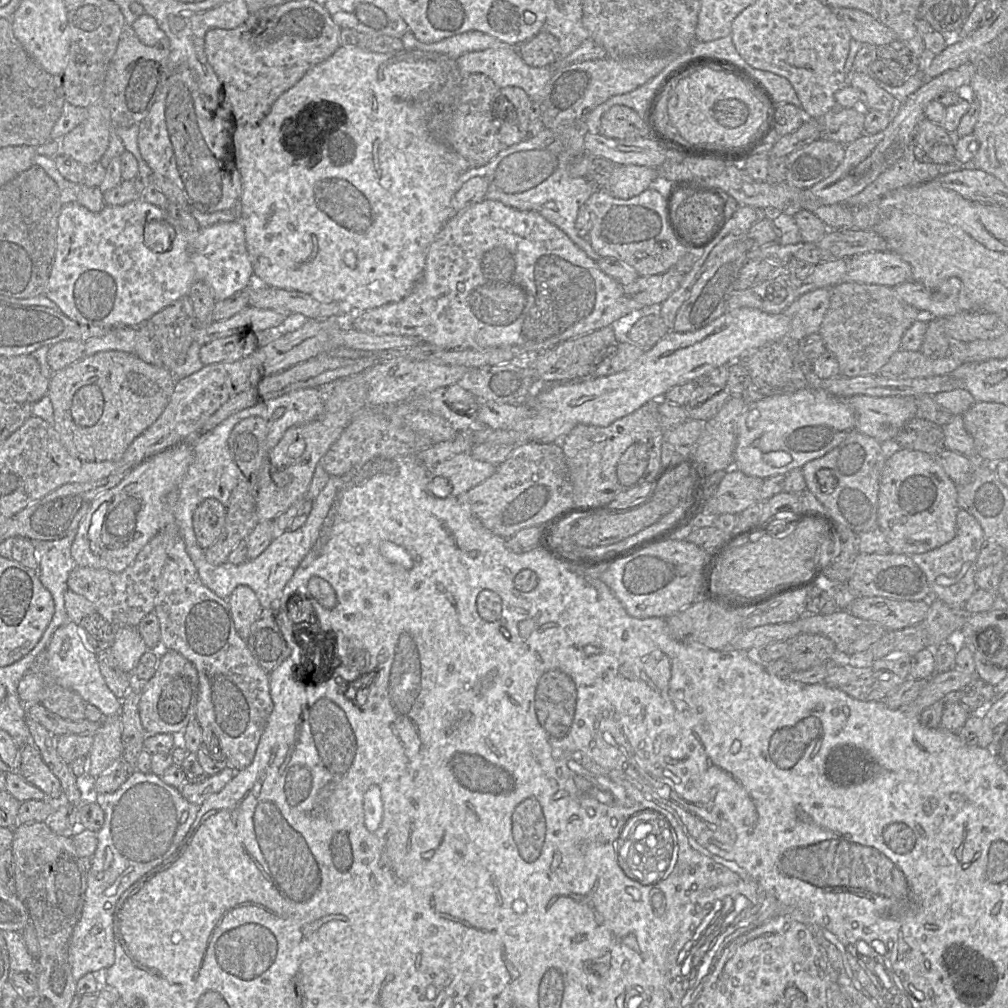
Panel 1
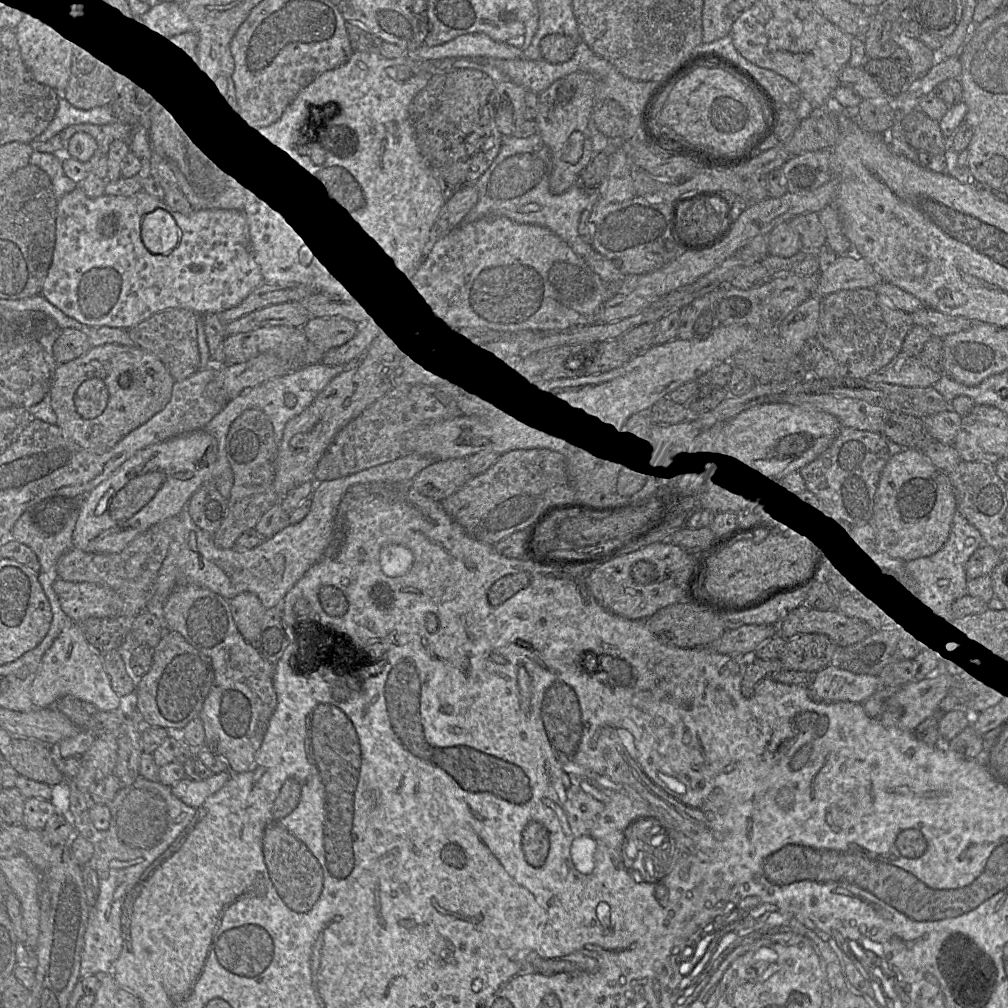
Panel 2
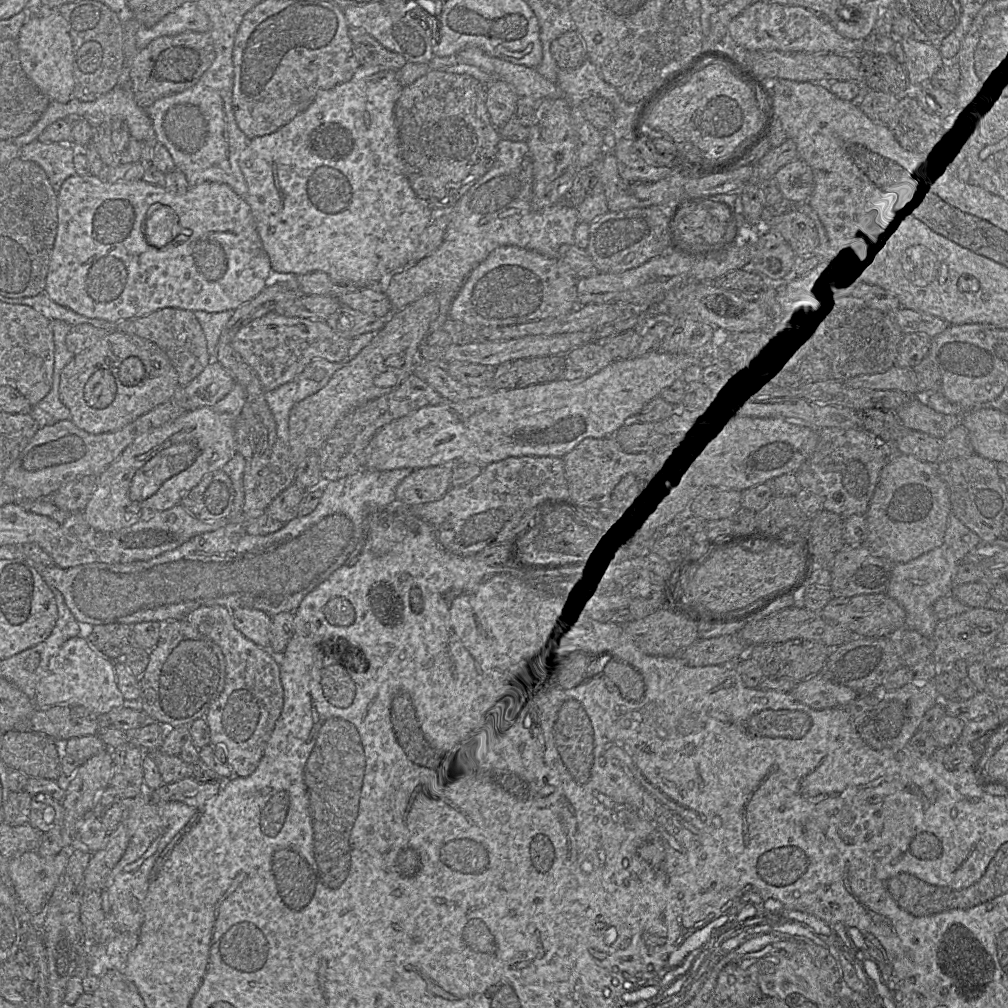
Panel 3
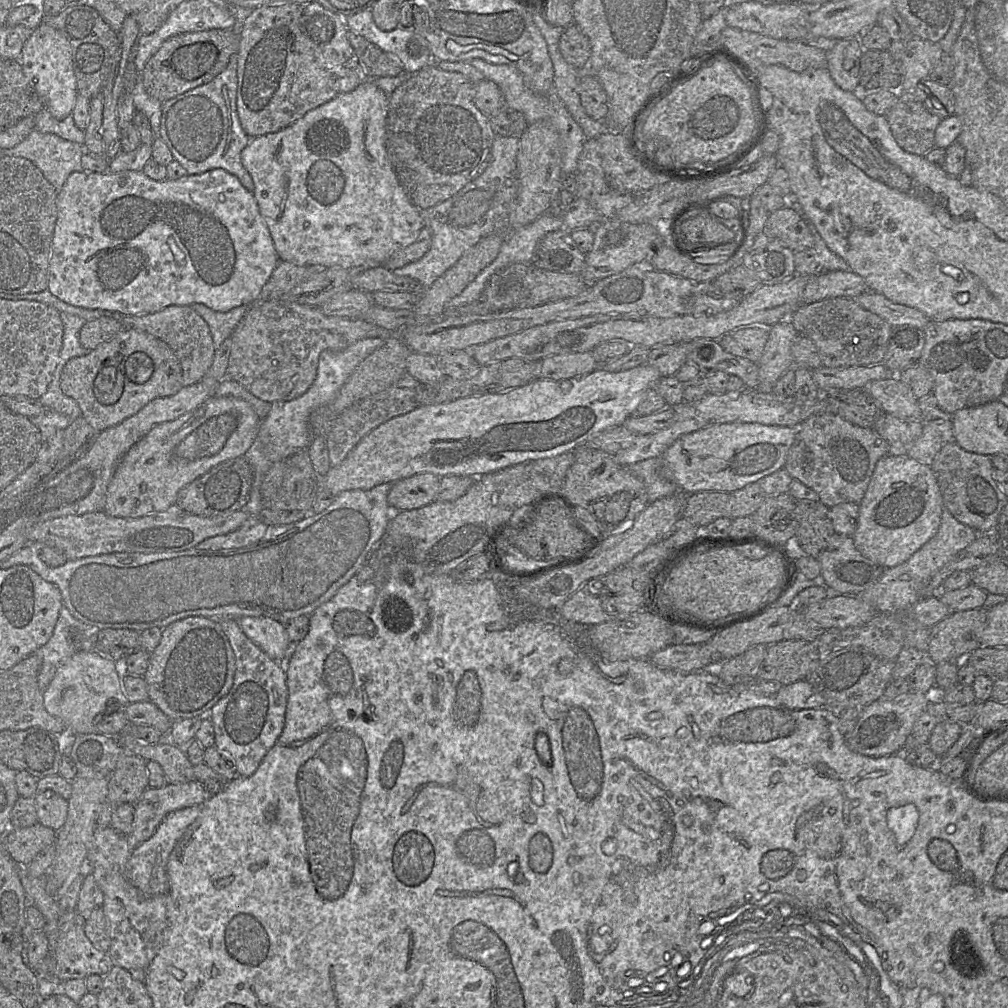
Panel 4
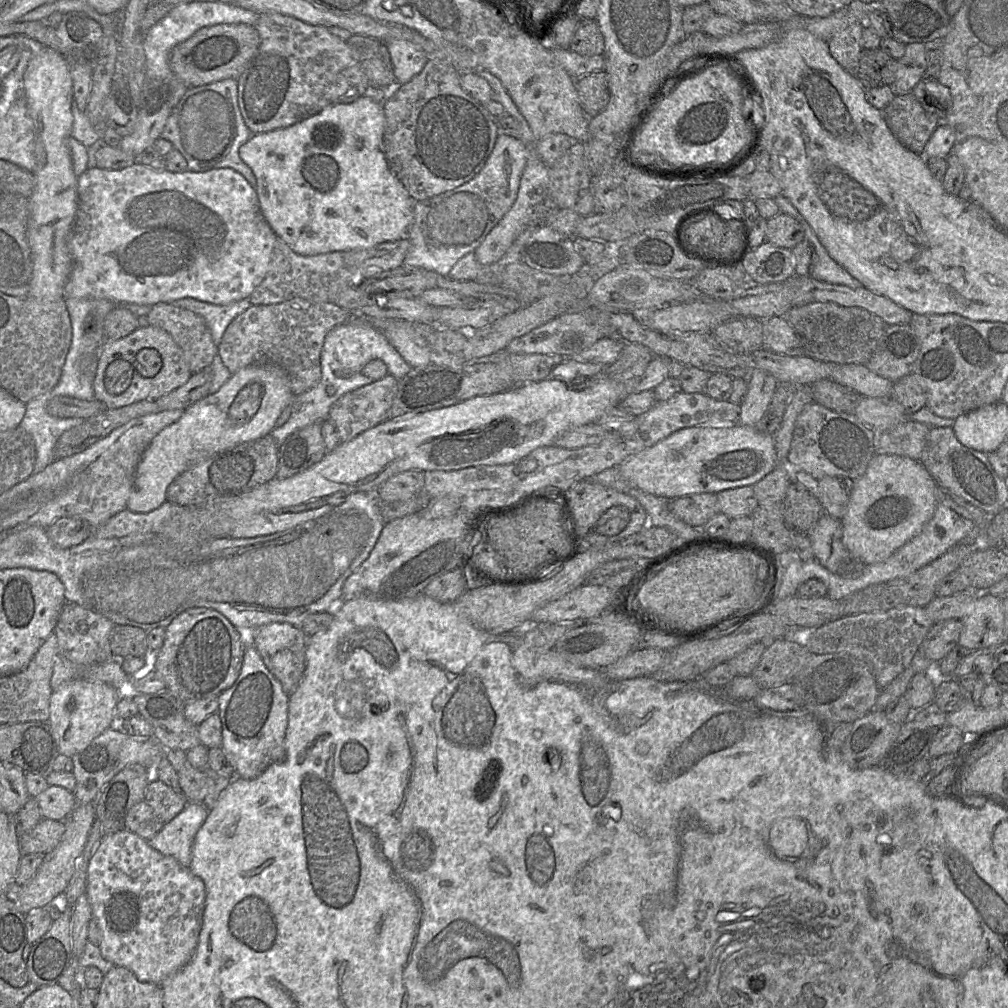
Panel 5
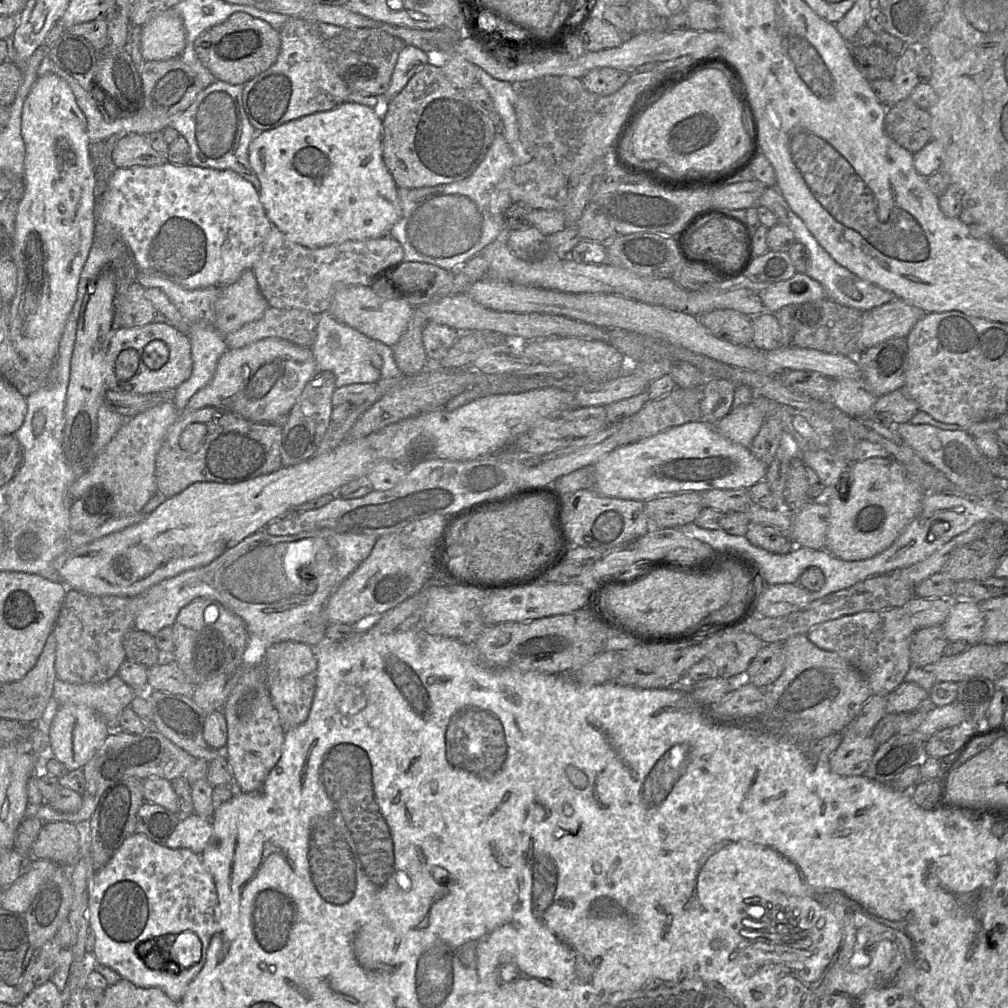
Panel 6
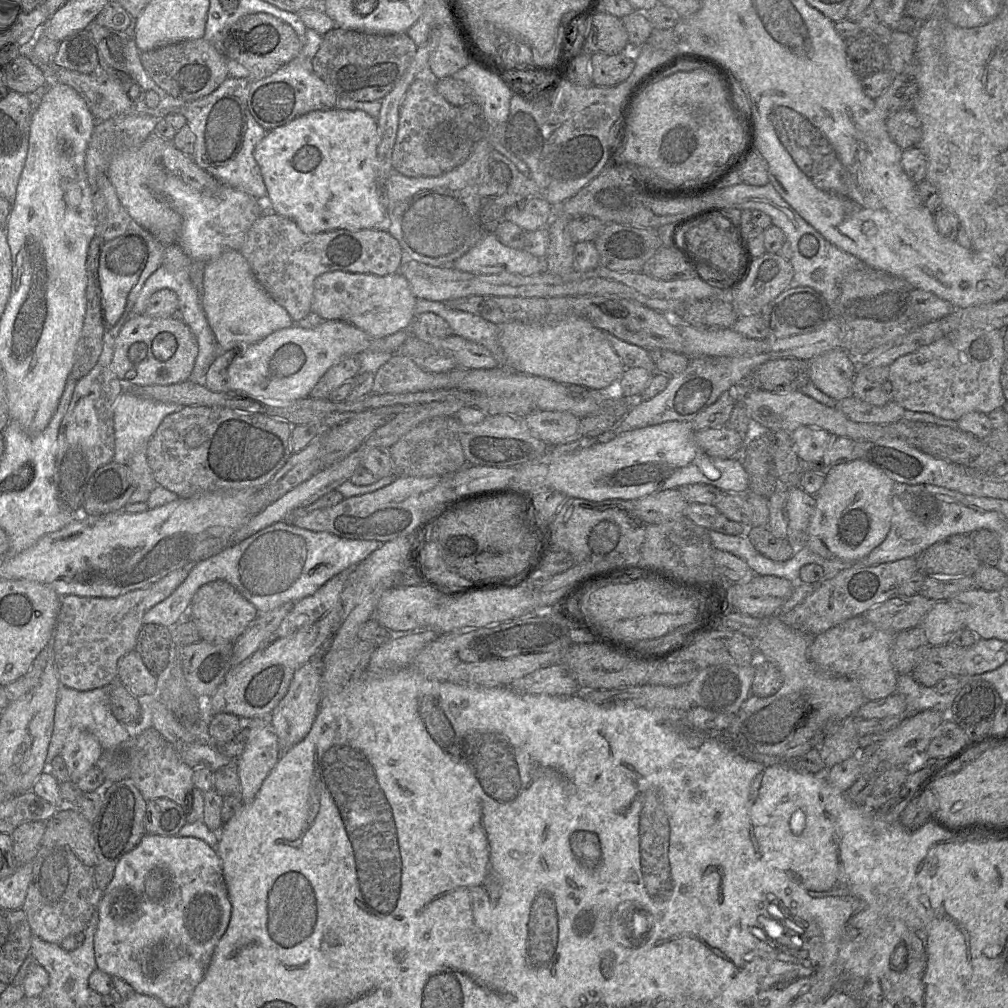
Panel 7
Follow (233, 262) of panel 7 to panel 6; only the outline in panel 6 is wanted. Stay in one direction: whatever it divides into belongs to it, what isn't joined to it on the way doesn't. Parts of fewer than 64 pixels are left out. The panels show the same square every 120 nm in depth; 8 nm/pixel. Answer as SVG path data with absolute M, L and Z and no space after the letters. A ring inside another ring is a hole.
M247 269L236 282L221 288L214 327L225 336L260 319L268 307L253 269Z

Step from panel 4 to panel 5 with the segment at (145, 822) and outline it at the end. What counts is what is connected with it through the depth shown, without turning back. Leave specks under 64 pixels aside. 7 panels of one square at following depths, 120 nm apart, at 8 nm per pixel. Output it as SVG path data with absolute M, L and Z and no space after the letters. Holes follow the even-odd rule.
M156 778L146 788L145 799L163 822L169 823L189 803L182 791L176 791Z

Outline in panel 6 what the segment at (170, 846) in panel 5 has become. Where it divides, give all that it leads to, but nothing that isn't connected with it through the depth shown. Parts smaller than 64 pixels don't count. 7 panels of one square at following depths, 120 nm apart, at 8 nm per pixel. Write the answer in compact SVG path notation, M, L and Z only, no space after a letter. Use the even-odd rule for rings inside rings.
M192 813L179 821L164 845L171 849L187 848L201 855L211 836L211 819Z

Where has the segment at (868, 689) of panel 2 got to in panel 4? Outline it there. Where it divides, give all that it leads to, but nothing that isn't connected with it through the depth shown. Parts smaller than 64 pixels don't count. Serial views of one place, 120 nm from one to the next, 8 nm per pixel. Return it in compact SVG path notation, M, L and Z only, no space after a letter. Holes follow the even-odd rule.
M799 680L794 683L783 685L776 695L767 696L775 696L779 703L790 709L821 708L825 705L824 697L807 680Z

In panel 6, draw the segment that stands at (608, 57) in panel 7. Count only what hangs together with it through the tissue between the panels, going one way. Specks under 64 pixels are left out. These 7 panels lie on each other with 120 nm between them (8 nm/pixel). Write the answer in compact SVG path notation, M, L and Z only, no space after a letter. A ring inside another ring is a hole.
M613 67L594 68L582 78L585 88L591 93L607 96L618 91L629 79L630 74Z

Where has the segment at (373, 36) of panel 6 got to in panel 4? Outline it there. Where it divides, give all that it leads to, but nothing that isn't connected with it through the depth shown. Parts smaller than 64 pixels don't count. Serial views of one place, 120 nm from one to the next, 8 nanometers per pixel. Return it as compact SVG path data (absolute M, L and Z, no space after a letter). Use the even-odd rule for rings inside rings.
M348 30L347 37L369 79L397 76L404 72L403 65L393 54L382 51L353 31Z

